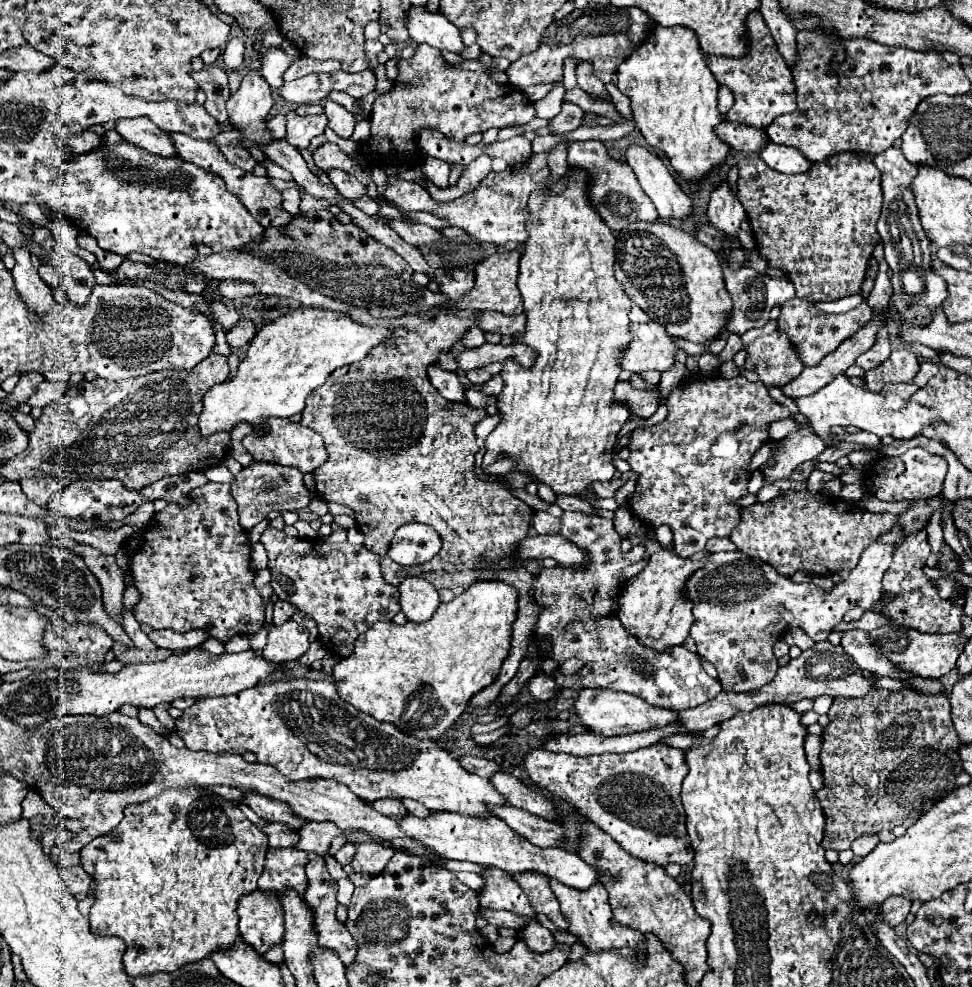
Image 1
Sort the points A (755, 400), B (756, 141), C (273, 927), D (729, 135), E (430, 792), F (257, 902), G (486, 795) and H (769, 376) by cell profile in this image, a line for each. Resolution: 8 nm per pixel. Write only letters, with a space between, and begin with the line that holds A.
A
B D
C F
E G
H

